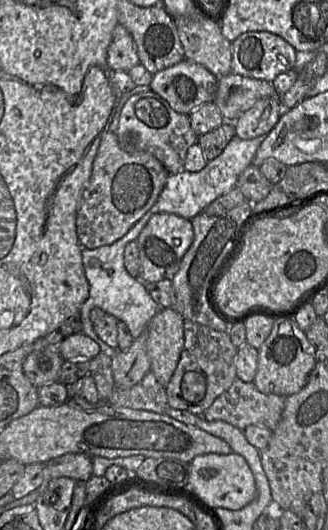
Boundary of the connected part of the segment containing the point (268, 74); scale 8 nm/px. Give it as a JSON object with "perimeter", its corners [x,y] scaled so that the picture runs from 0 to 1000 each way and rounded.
{"perimeter":[[[814,58],[747,60],[704,79],[710,140],[829,157],[854,140],[896,130],[902,92]]]}

